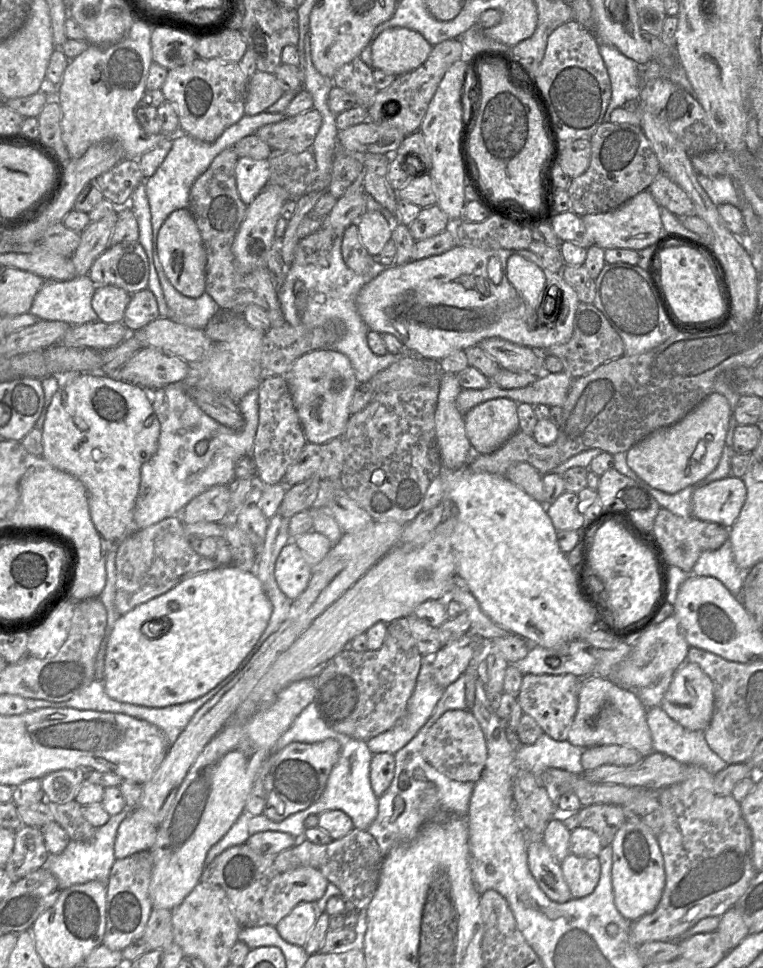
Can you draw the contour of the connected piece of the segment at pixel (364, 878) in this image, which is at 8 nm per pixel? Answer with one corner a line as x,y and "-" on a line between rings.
353,828
346,836
331,840
328,844
317,845
306,839
300,839
296,845
276,855
262,855
252,850
246,843
232,846
218,855
202,873
200,882
220,886
226,893
230,910
242,927
265,925
261,922
262,898
267,885
277,875
298,867
317,869
337,887
345,901
357,911
365,911
371,903
380,879
383,855
374,837
367,830

